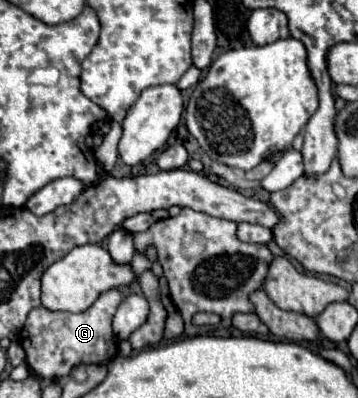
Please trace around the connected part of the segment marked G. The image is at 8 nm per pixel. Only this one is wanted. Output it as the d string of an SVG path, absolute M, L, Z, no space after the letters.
M118 289L104 291L98 301L84 313L32 309L18 335L18 343L26 351L26 365L36 377L64 379L80 363L108 363L118 353L118 341L112 333L112 317L122 303Z

